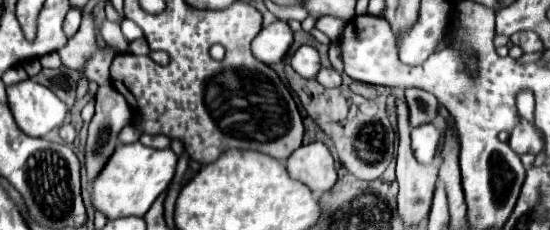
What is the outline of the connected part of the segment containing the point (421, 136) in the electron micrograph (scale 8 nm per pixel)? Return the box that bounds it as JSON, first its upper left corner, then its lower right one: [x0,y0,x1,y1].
[412,124,440,164]

